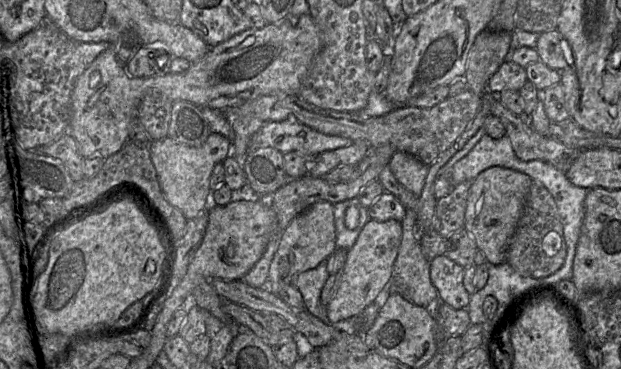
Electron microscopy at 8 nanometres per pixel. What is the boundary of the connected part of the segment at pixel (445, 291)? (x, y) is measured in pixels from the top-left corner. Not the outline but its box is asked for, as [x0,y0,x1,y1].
[430,254,470,309]

